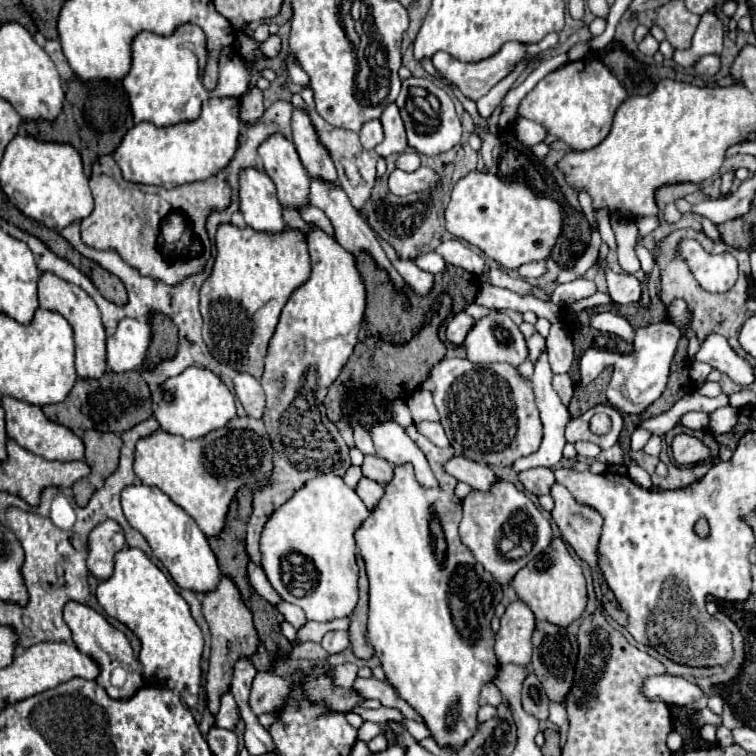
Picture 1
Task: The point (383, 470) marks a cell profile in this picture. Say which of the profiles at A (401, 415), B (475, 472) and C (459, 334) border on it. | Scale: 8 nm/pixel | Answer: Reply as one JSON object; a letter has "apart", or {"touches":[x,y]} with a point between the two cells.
{"A":"apart","B":"apart","C":"apart"}

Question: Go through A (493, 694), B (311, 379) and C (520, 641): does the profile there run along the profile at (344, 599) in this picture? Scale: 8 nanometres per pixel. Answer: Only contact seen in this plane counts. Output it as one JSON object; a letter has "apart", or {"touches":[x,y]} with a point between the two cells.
{"A":"apart","B":{"touches":[284,502]},"C":"apart"}

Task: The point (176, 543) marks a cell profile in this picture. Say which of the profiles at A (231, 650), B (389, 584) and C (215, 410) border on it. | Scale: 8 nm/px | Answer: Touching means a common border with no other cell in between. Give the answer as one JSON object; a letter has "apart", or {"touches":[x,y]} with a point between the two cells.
{"A":{"touches":[214,587]},"B":"apart","C":"apart"}

